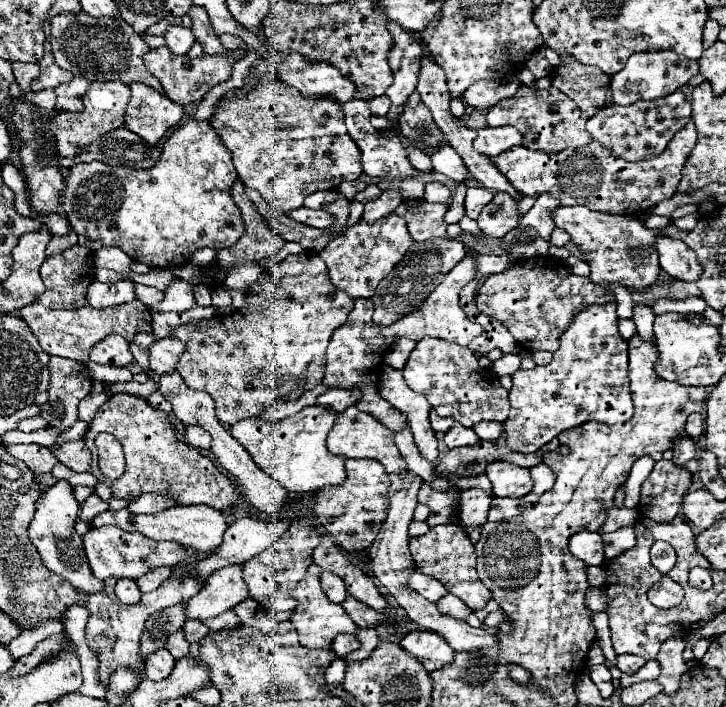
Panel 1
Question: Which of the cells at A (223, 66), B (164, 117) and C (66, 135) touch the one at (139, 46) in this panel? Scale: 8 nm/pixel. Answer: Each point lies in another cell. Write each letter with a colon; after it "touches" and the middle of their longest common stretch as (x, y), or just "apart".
A: touches (152, 74)
B: touches (148, 85)
C: touches (112, 80)

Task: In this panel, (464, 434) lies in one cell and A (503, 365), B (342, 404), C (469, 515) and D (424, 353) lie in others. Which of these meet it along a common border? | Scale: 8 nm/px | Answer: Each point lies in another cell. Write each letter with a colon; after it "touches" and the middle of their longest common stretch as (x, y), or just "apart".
A: apart
B: apart
C: apart
D: touches (463, 425)

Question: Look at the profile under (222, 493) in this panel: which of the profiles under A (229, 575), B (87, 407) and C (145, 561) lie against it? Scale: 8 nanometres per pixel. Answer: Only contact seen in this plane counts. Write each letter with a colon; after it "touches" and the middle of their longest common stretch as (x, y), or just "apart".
A: apart
B: touches (97, 409)
C: apart

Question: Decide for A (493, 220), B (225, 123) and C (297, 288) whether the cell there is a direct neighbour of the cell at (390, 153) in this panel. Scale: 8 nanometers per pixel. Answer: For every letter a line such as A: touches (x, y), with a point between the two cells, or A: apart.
A: apart
B: touches (352, 138)
C: apart

